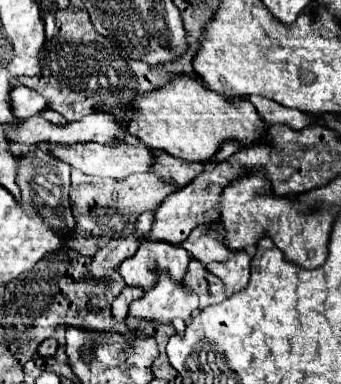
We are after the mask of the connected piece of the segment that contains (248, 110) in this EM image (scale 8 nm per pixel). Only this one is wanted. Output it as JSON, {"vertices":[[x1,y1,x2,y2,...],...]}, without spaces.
{"vertices":[[173,74,167,84,133,96,127,132,151,148,191,162,209,162,223,140,237,140,249,146,263,138,265,122,249,100,237,102,207,88,199,78]]}

